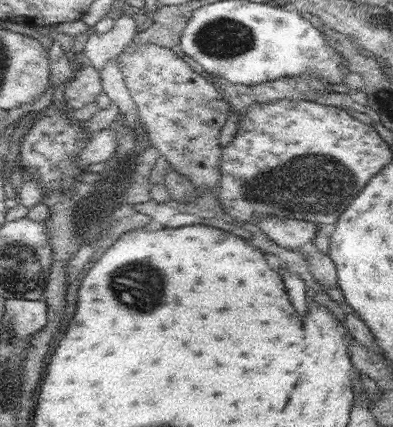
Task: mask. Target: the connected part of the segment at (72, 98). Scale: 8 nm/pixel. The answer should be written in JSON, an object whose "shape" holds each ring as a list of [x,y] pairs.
{"shape":[[[80,66],[77,75],[66,84],[64,97],[71,111],[95,102],[102,92],[101,73],[93,66]]]}

